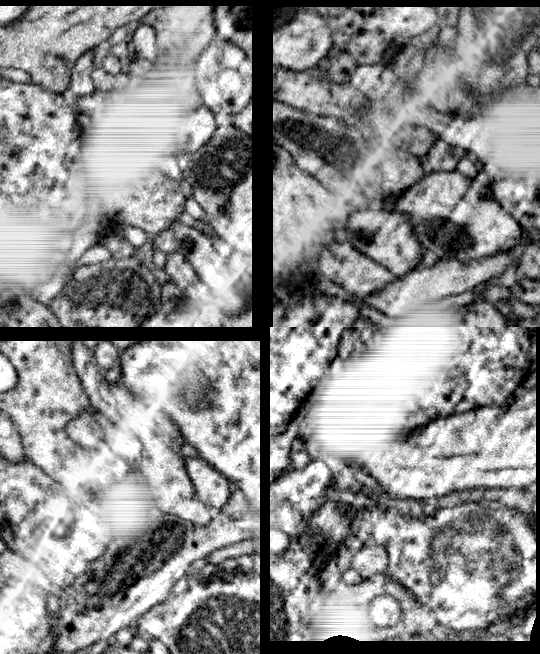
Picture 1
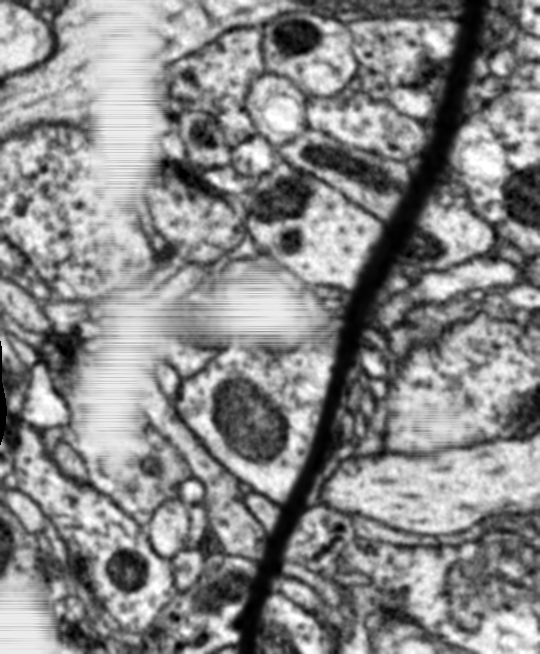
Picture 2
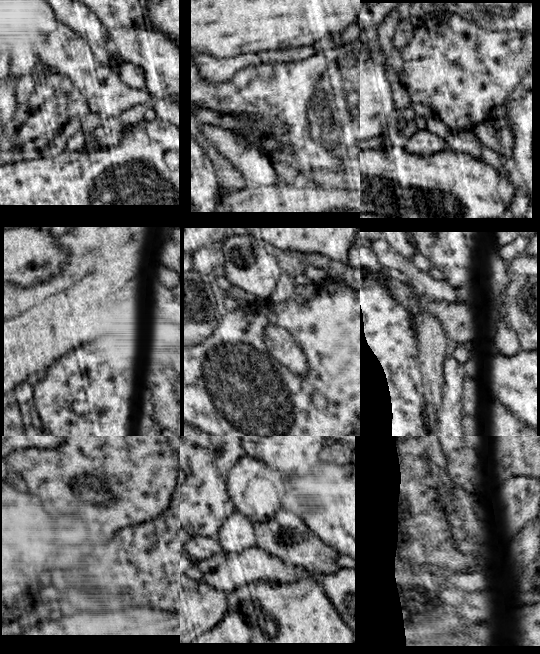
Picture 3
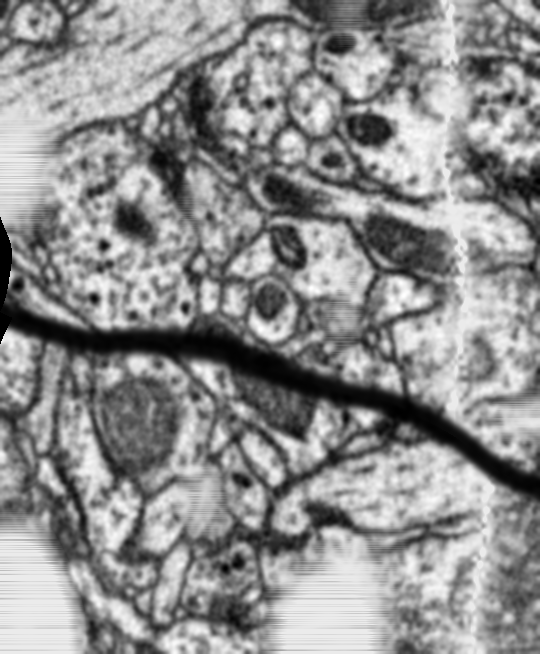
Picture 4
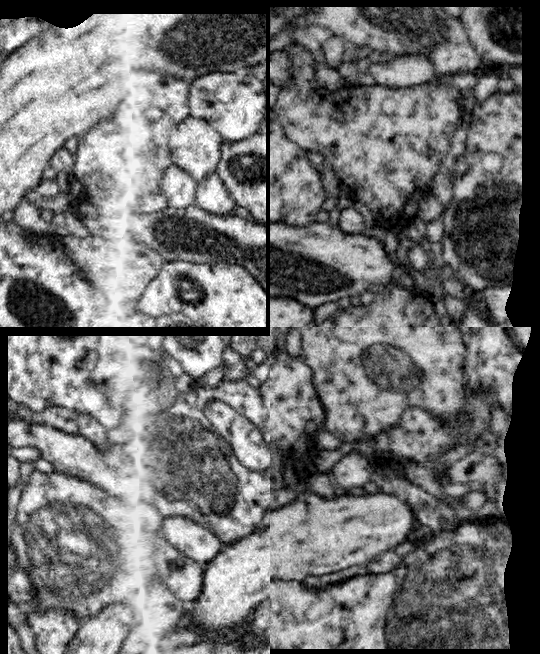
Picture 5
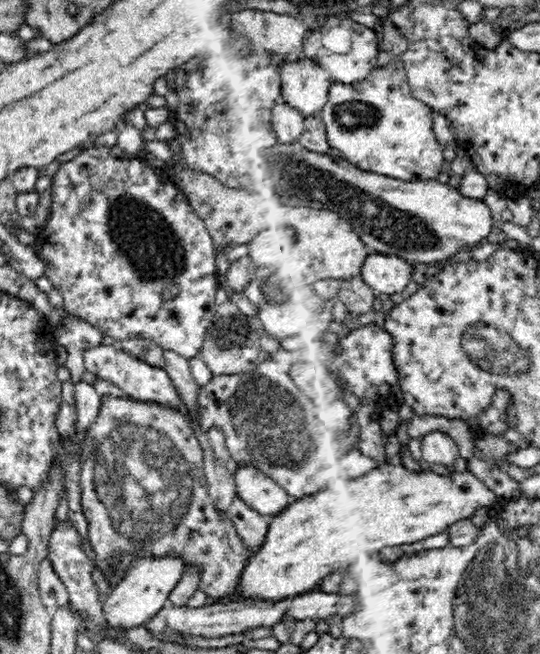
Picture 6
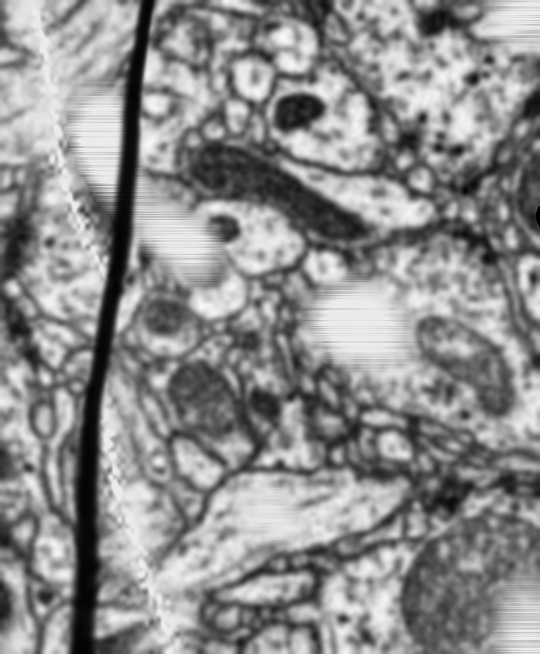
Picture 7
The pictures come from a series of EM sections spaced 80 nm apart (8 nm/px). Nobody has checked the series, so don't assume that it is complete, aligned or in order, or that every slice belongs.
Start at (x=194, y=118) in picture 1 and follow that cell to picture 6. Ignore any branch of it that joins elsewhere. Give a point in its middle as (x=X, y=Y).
(x=288, y=122)

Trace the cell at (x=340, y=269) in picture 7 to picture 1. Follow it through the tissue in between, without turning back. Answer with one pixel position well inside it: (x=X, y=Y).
(x=386, y=238)

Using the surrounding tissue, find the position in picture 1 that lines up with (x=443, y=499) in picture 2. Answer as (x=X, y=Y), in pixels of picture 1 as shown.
(x=424, y=463)

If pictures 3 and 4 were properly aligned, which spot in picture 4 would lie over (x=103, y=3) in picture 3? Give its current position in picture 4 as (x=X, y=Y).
(x=297, y=457)

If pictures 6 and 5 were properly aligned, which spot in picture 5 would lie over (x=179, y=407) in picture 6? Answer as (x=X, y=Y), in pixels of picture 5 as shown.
(x=102, y=474)

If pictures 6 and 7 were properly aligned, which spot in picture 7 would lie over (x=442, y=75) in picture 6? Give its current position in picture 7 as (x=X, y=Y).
(x=385, y=68)

